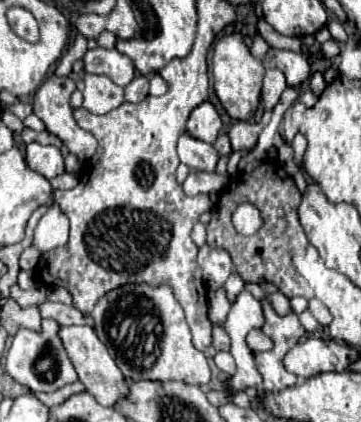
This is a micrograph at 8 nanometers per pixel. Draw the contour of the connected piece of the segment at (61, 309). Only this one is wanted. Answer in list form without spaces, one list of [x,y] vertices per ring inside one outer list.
[[[46,300],[40,306],[40,314],[42,318],[54,318],[58,320],[60,326],[72,326],[72,324],[88,324],[94,328],[94,320],[88,314],[82,314],[80,310],[76,310],[74,306],[68,304],[60,304],[60,302],[50,302]]]

